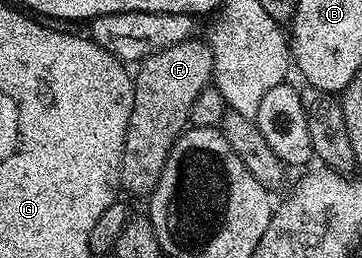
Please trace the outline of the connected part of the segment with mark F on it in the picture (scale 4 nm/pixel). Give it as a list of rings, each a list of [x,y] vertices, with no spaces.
[[[193,36],[182,44],[162,48],[154,56],[146,56],[138,64],[132,87],[134,108],[130,112],[130,124],[126,128],[124,147],[120,157],[120,185],[123,193],[151,195],[152,189],[162,176],[166,156],[178,140],[178,136],[189,129],[194,100],[213,81],[214,56],[207,41]]]

